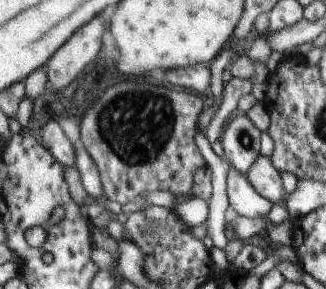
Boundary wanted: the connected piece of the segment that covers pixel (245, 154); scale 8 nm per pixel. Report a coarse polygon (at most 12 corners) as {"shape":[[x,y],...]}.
{"shape":[[230,116],[219,138],[224,159],[242,175],[260,155],[260,130]]}

